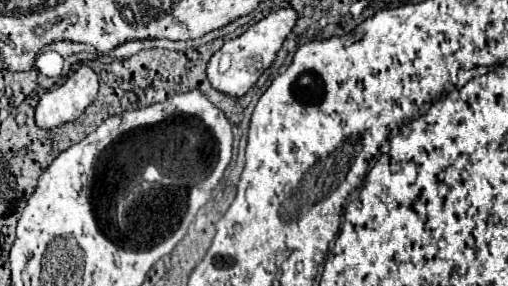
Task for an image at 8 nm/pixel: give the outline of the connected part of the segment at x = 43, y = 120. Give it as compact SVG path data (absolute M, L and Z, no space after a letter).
M82 65L60 87L46 91L36 107L36 125L54 129L74 121L94 101L98 93L98 75Z

